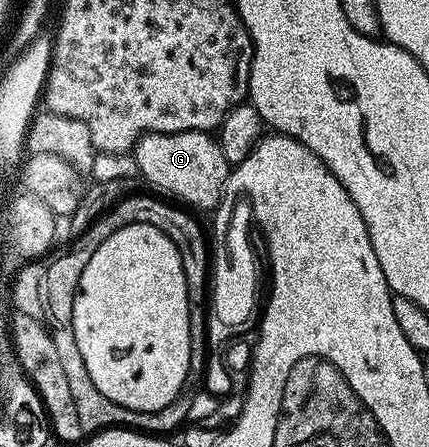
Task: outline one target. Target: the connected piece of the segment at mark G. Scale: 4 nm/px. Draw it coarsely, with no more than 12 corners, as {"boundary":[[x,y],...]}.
{"boundary":[[210,132],[144,133],[138,176],[214,210],[229,166]]}

